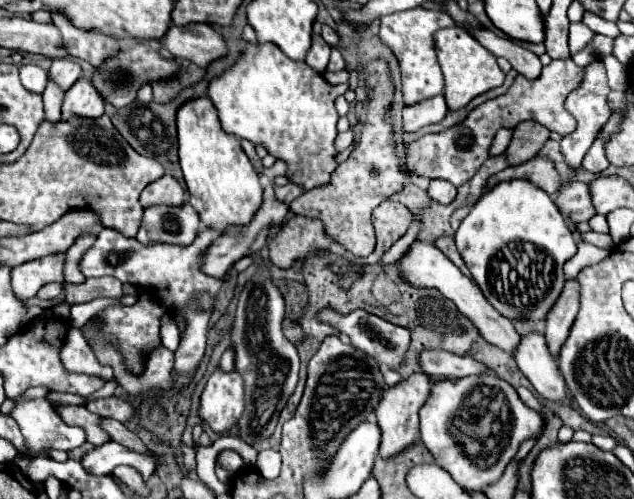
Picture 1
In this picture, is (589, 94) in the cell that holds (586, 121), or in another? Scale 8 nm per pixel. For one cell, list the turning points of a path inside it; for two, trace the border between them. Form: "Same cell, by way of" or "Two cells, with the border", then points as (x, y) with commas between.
Same cell, by way of (587, 108)

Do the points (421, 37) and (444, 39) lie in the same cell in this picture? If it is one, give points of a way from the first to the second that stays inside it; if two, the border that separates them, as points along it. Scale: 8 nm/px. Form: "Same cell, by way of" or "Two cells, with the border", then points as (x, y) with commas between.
Two cells, with the border (444, 94), (444, 75), (441, 71), (437, 59), (435, 42), (433, 41), (434, 34), (439, 29), (452, 27), (456, 24)

